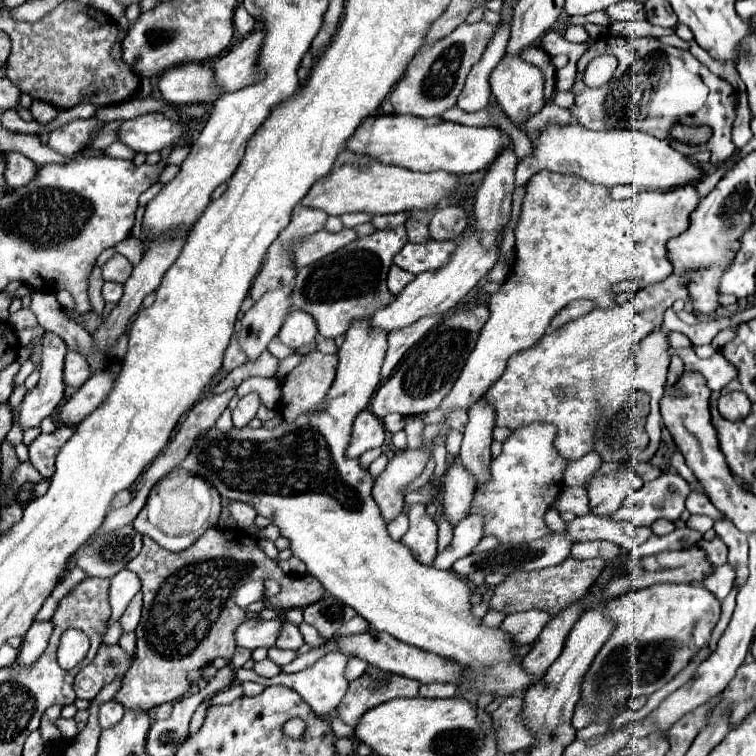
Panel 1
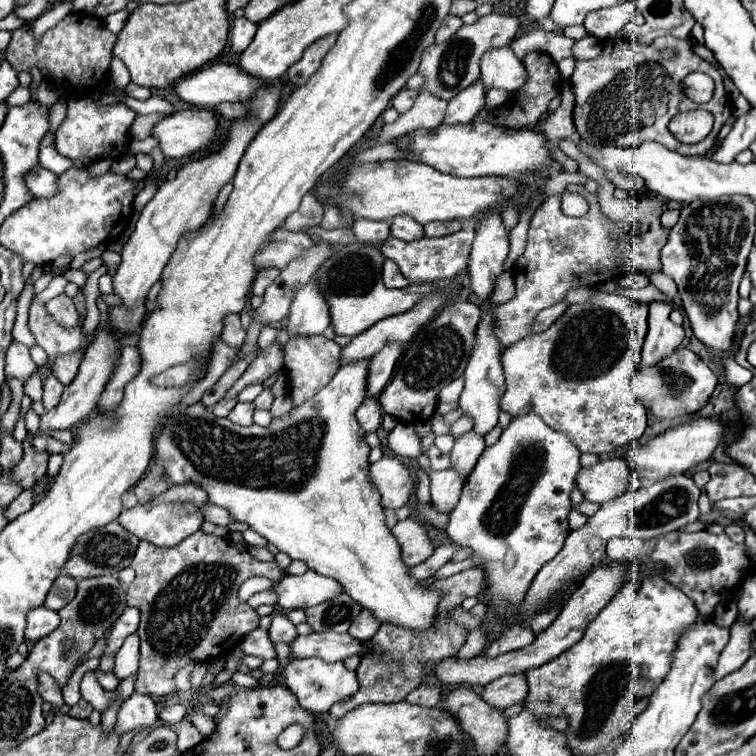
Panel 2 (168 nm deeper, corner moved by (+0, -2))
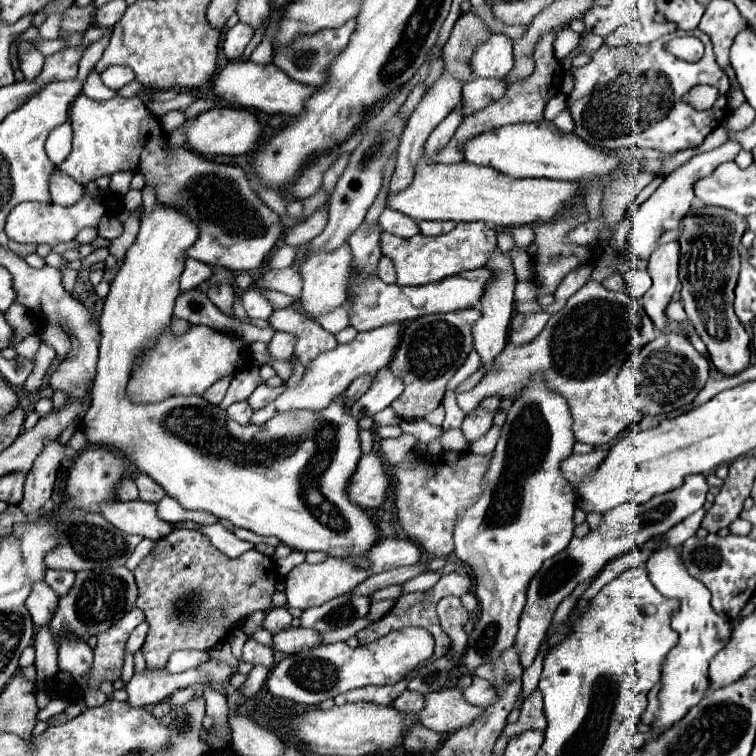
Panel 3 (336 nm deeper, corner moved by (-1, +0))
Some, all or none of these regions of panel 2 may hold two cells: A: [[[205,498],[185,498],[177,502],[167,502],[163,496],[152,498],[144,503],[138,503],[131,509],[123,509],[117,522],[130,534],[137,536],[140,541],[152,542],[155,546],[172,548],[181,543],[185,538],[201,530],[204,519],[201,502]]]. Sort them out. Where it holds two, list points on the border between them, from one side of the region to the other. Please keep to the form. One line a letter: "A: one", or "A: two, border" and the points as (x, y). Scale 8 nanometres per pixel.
A: one

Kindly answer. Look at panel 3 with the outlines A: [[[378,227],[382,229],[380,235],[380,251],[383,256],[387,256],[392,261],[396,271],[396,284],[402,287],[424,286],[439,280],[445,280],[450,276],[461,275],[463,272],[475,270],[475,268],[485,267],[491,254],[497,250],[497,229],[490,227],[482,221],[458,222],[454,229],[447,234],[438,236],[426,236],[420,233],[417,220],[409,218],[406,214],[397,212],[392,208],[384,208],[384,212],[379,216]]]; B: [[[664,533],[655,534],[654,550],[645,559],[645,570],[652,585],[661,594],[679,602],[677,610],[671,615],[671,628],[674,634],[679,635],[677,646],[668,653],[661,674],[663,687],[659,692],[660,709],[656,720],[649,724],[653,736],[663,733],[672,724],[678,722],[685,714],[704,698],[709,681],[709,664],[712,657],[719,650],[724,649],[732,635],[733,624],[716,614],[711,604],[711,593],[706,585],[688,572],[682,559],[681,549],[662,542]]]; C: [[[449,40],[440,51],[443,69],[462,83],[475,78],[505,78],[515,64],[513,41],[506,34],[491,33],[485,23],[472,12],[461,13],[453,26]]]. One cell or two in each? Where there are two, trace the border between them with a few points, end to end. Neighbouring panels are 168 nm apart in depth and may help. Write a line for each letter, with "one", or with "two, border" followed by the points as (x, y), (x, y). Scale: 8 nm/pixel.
A: two, border (382, 231), (404, 237), (410, 237), (419, 233)
B: one
C: two, border (490, 32), (473, 49), (469, 58), (468, 63), (475, 77)

